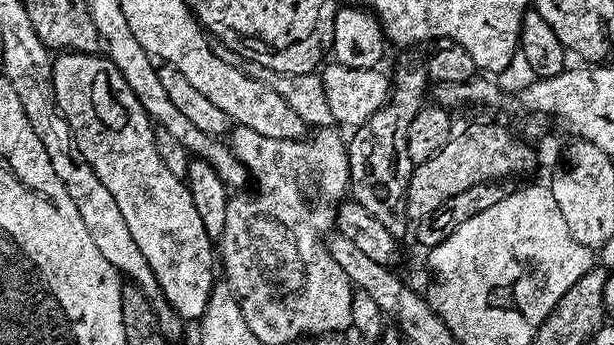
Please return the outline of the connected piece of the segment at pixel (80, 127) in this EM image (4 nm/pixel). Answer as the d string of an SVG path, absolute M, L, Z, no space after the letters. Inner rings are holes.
M63 51L52 60L51 78L55 103L67 120L67 126L71 128L75 146L79 148L89 167L93 167L97 179L101 179L101 183L109 187L109 195L113 195L113 200L117 202L117 208L121 210L121 216L129 227L129 235L133 235L133 243L137 243L141 255L145 255L153 271L161 296L180 317L200 318L206 309L213 287L211 286L213 247L202 226L201 217L197 215L188 186L182 180L175 178L157 155L157 145L154 142L155 127L138 101L137 95L129 87L129 83L125 83L125 75L121 75L119 68L105 55Z

